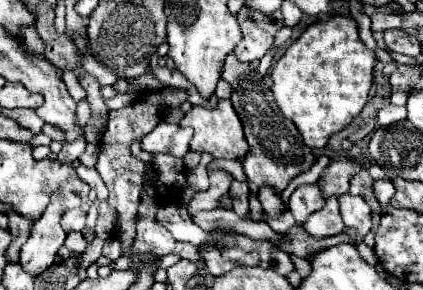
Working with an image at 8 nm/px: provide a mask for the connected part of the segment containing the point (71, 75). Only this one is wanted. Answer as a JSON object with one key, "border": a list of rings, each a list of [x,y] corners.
{"border":[[[65,70],[62,76],[63,81],[66,84],[67,90],[70,96],[75,100],[75,102],[80,102],[86,99],[86,92],[80,86],[76,74],[71,70]]]}

